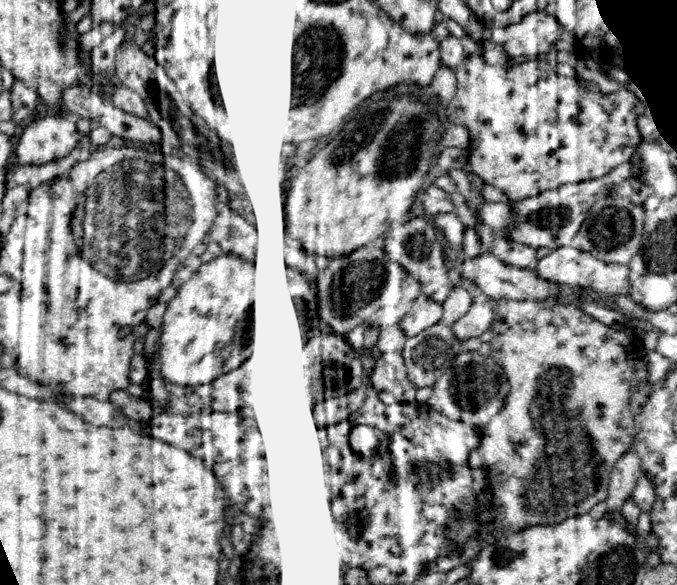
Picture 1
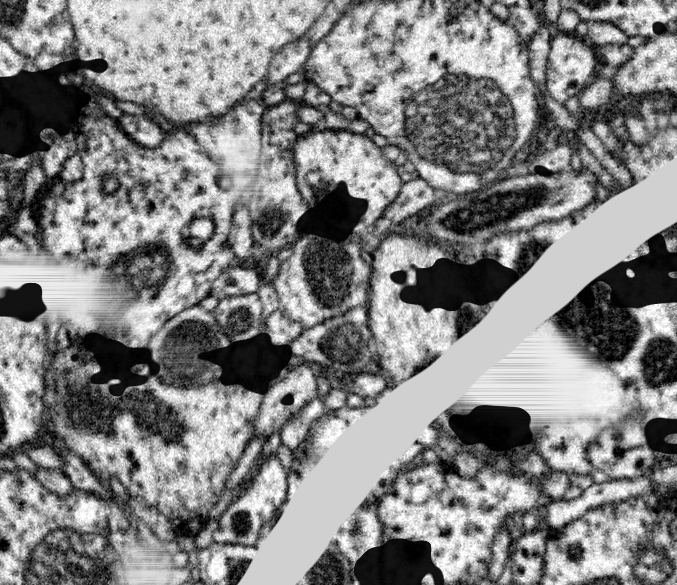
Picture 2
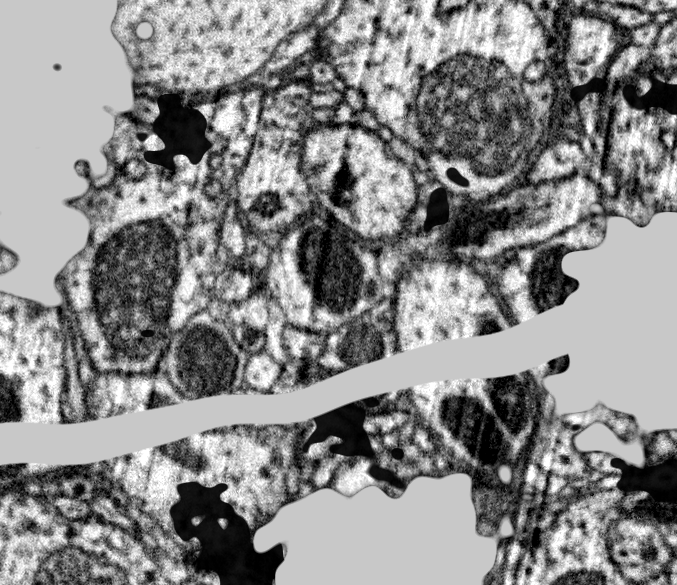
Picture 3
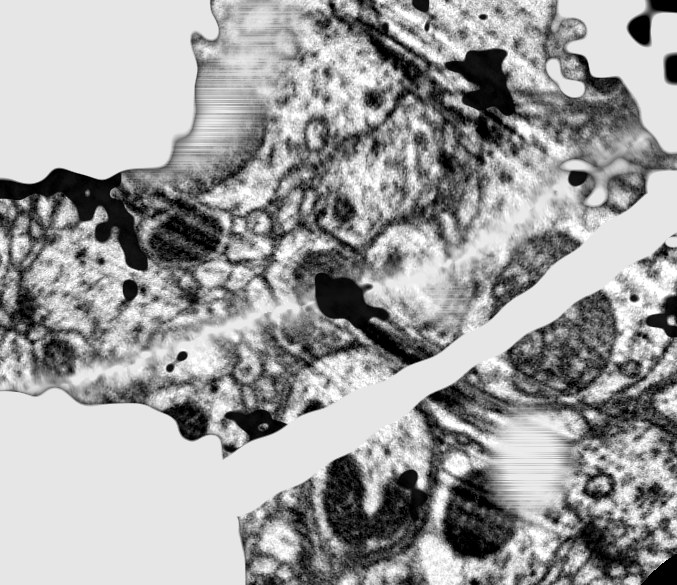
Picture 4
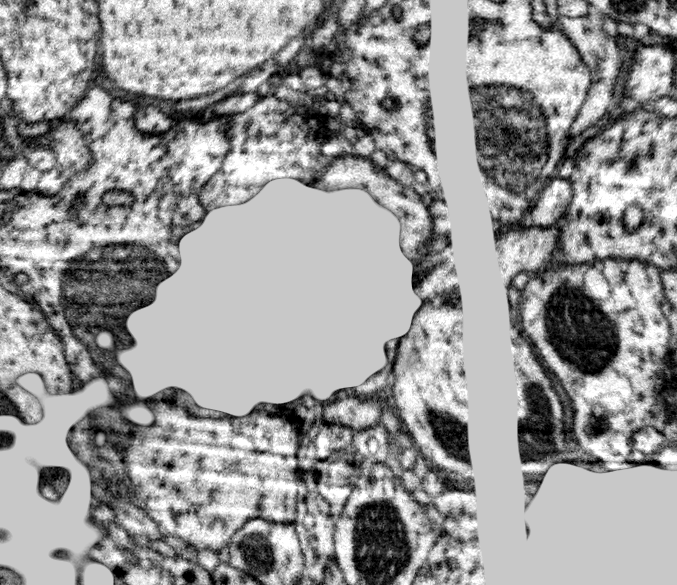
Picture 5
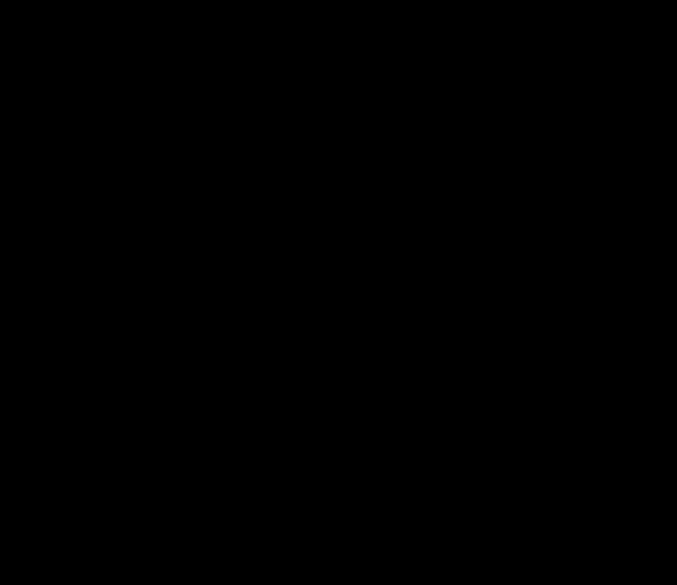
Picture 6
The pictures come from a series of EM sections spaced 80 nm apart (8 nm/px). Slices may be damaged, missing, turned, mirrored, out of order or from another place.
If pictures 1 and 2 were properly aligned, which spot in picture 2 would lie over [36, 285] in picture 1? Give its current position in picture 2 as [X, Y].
[434, 32]

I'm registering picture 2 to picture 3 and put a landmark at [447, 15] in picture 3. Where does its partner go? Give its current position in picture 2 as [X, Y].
[438, 38]

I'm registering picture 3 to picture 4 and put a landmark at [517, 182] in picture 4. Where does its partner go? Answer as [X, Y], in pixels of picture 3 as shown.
[378, 55]

